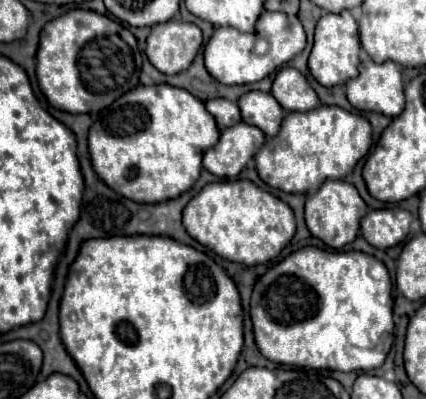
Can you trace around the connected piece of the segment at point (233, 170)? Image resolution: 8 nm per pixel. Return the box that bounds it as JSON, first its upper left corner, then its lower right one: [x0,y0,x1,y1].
[204,122,264,178]

